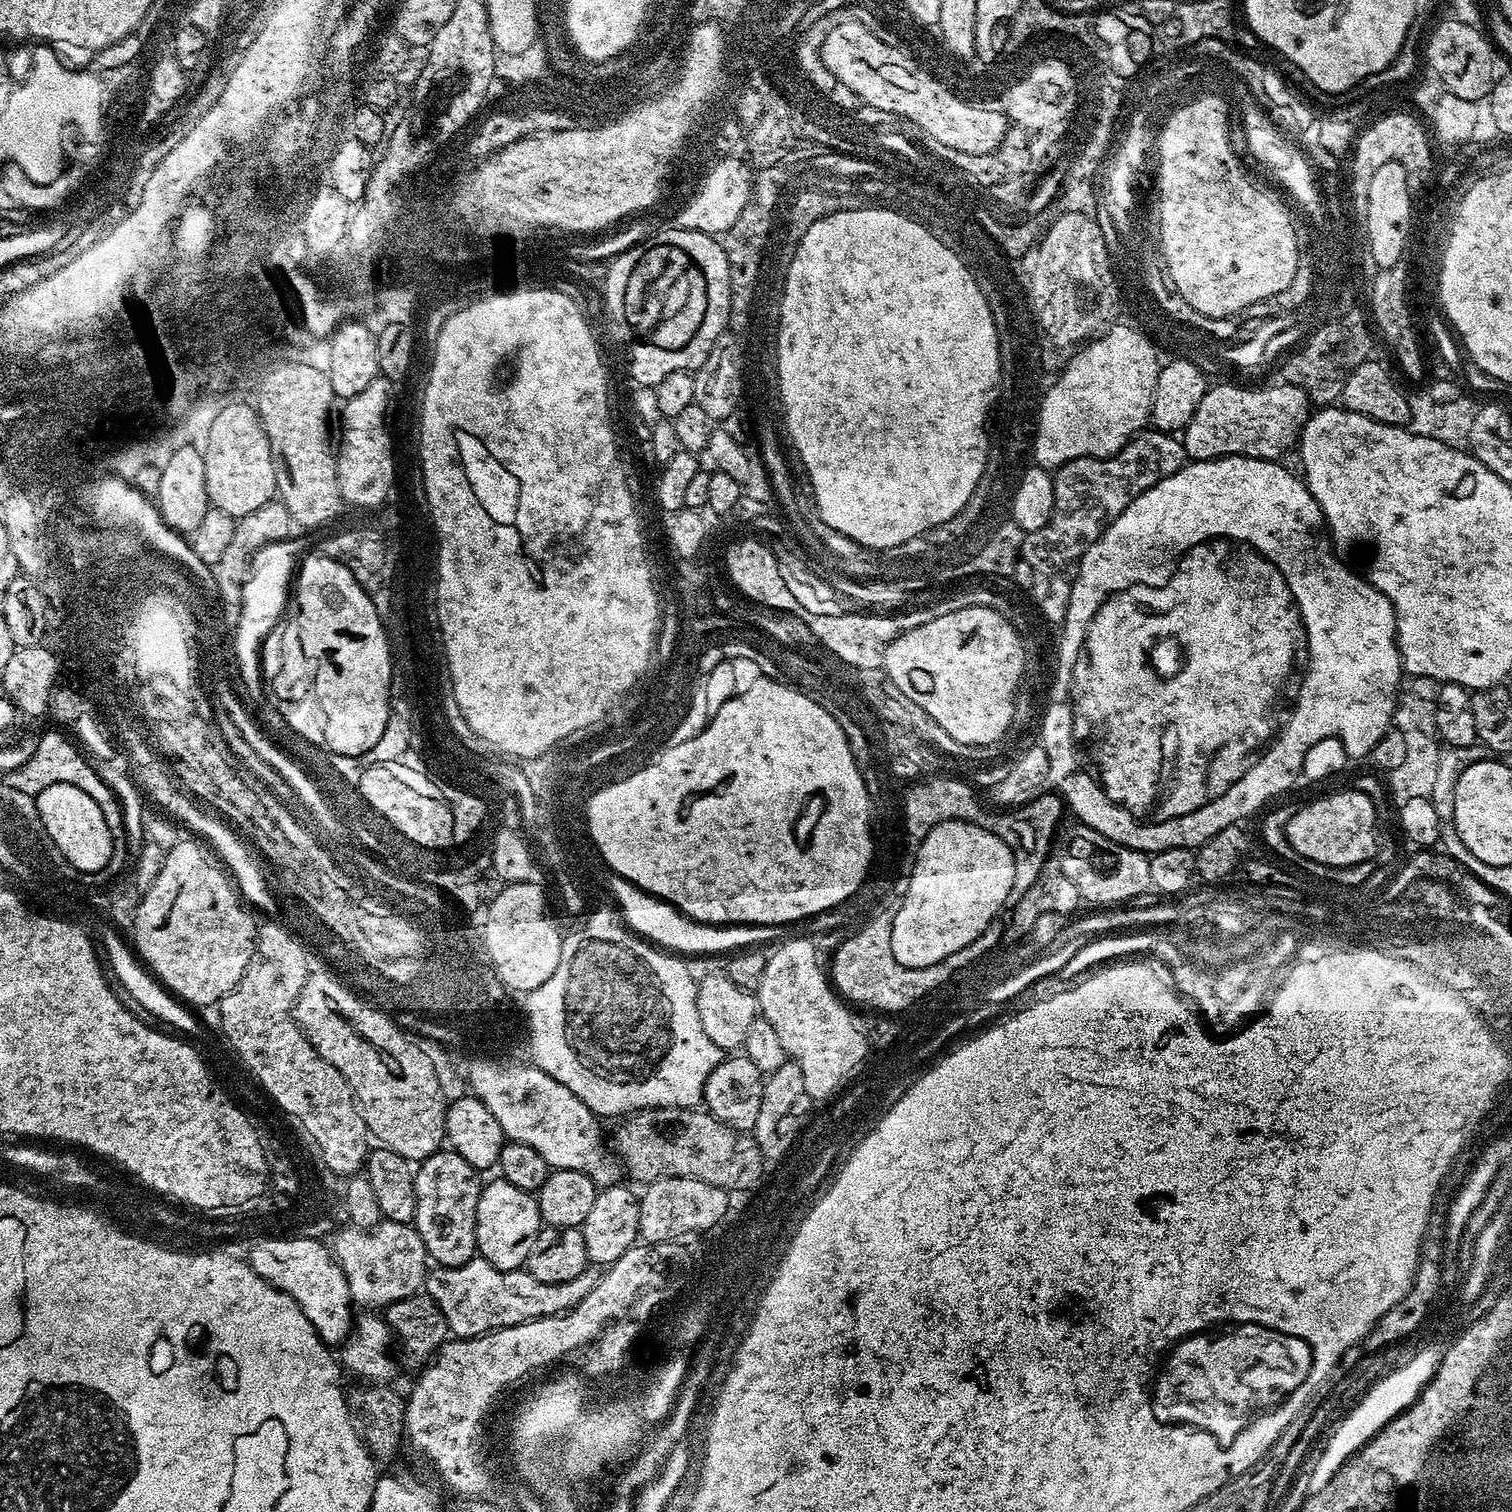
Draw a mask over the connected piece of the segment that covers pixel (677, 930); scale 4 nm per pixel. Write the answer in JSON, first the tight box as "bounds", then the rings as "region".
{"bounds":[612,876,773,954],"region":[[[622,876],[612,886],[615,903],[619,911],[624,911],[622,920],[633,933],[639,934],[643,939],[659,946],[664,950],[671,950],[676,954],[684,952],[728,952],[735,953],[737,950],[748,950],[753,946],[760,946],[763,940],[772,936],[773,929],[768,926],[717,926],[714,924],[700,924],[691,920],[689,916],[673,908],[671,904],[663,900],[649,896],[636,885],[624,879]]]}

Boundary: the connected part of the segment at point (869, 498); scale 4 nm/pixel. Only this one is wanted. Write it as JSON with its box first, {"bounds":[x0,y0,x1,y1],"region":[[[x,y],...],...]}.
{"bounds":[780,210,996,550],"region":[[[865,210],[858,212],[840,212],[830,216],[824,216],[800,239],[800,244],[793,254],[793,260],[789,264],[788,273],[784,275],[784,293],[781,298],[781,314],[783,328],[780,332],[780,375],[783,380],[784,400],[787,400],[788,421],[790,421],[791,436],[795,437],[796,444],[799,444],[800,453],[803,453],[804,460],[807,461],[808,470],[812,473],[813,484],[816,485],[815,496],[819,497],[819,510],[822,510],[828,523],[836,525],[840,531],[848,532],[849,538],[856,537],[857,543],[863,541],[865,548],[879,550],[886,546],[893,546],[894,543],[904,542],[914,537],[923,537],[924,532],[928,531],[936,521],[944,520],[944,517],[952,515],[956,508],[964,502],[972,490],[972,485],[976,483],[976,477],[980,474],[980,468],[984,461],[984,434],[981,432],[981,425],[984,423],[985,407],[989,403],[990,390],[993,388],[993,381],[996,380],[996,339],[993,336],[991,321],[989,320],[988,310],[985,308],[984,300],[980,297],[980,292],[969,279],[968,274],[957,263],[956,257],[952,253],[945,251],[940,244],[928,236],[927,232],[921,231],[916,224],[911,224],[908,220],[900,218],[897,212],[874,212]]]}

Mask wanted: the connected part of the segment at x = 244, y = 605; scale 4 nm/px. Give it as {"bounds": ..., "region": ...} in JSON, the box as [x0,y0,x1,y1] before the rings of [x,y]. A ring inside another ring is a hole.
{"bounds":[237,538,305,700],"region":[[[289,538],[279,540],[277,544],[267,544],[252,560],[252,571],[248,573],[241,594],[241,618],[237,628],[240,629],[240,640],[244,640],[244,644],[240,644],[240,656],[237,658],[238,676],[240,680],[244,679],[249,694],[256,700],[263,698],[264,686],[266,690],[265,681],[264,684],[260,681],[262,650],[256,646],[256,636],[271,637],[276,623],[277,628],[281,623],[280,615],[284,612],[284,603],[288,598],[290,600],[290,589],[293,587],[294,573],[298,568],[298,557],[305,551],[303,542],[296,539]]]}

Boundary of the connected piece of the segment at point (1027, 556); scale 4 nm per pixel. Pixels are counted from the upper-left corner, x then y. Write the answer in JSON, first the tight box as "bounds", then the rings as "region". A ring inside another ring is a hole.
{"bounds":[1019,428,1187,626],"region":[[[1148,428],[1133,436],[1127,446],[1113,456],[1086,456],[1086,462],[1071,460],[1055,469],[1052,478],[1054,508],[1050,520],[1042,530],[1027,533],[1020,541],[1019,555],[1026,566],[1030,566],[1030,574],[1036,572],[1032,577],[1036,594],[1030,600],[1037,613],[1048,616],[1055,626],[1064,622],[1066,608],[1064,600],[1056,596],[1056,588],[1072,588],[1068,576],[1076,578],[1076,567],[1084,557],[1084,551],[1098,539],[1106,525],[1112,524],[1114,518],[1134,502],[1134,498],[1162,477],[1169,477],[1183,468],[1187,460],[1184,445],[1175,435]],[[1040,592],[1052,592],[1052,596],[1048,596],[1052,604],[1044,604]]]}

